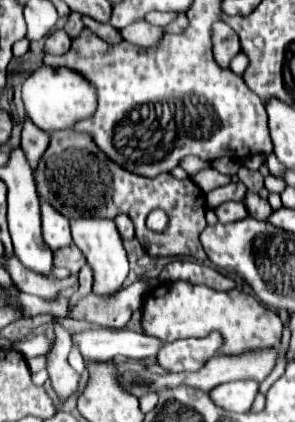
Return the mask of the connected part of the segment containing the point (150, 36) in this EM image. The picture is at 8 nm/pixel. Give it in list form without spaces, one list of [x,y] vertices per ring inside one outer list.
[[[140,19],[140,21],[126,25],[120,33],[122,33],[124,41],[138,45],[142,49],[150,49],[150,47],[156,47],[160,43],[160,39],[164,37],[166,31],[164,31],[164,27],[158,27],[158,25],[148,23],[146,19]]]

